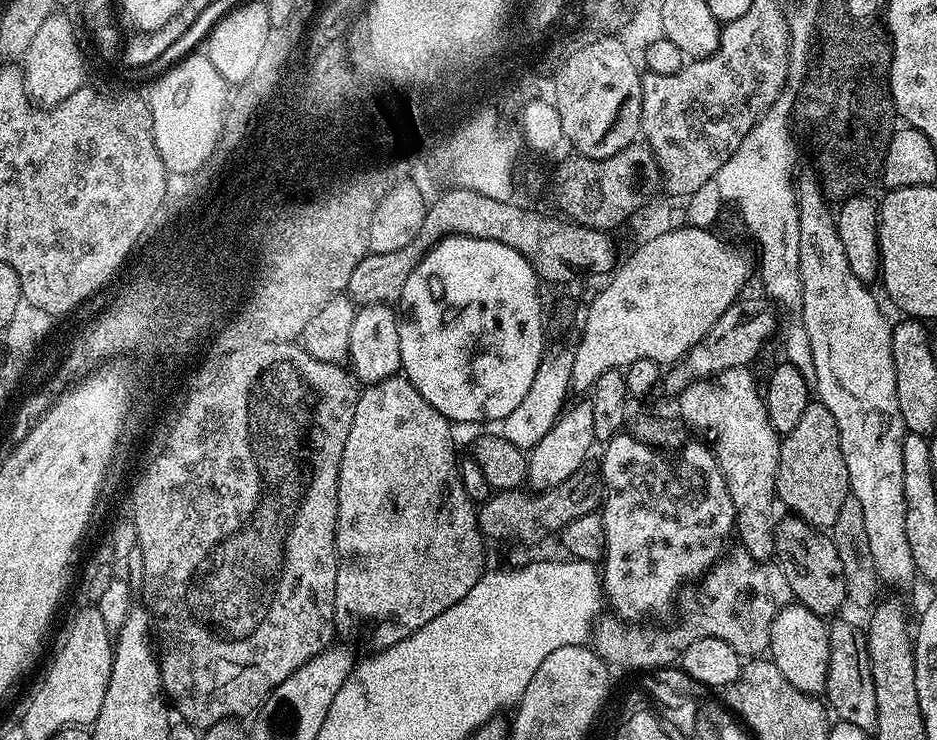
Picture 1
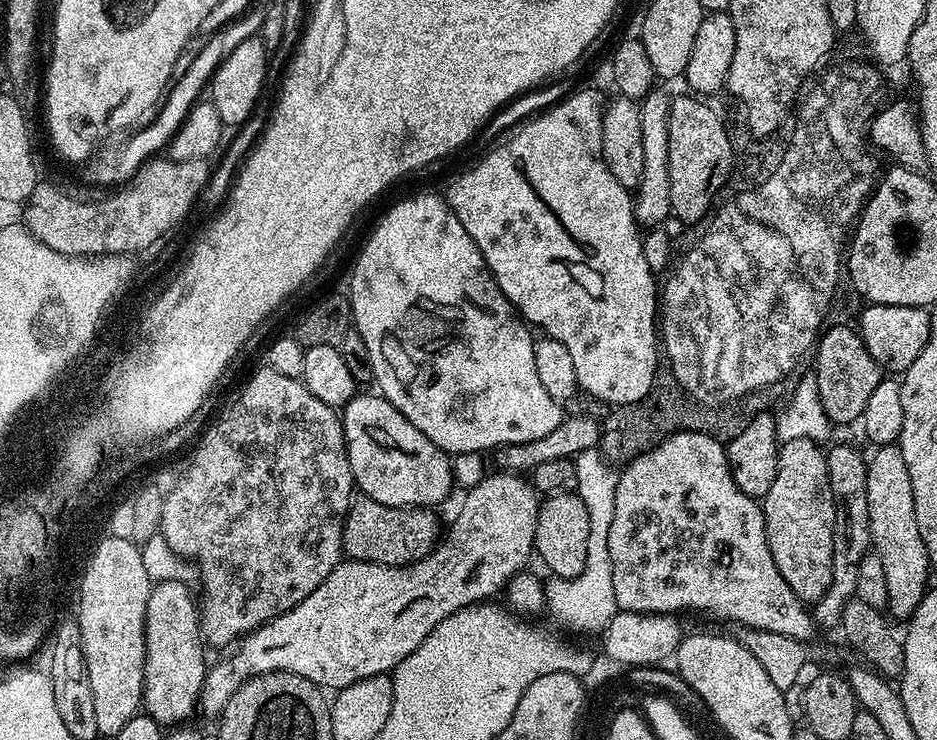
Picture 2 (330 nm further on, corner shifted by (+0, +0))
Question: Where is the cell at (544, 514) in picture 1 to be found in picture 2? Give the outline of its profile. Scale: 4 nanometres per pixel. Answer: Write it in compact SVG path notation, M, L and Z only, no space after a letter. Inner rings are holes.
M357 495L344 516L344 556L349 560L365 560L400 568L426 558L441 543L440 520L431 507L399 508L382 506L374 498Z

